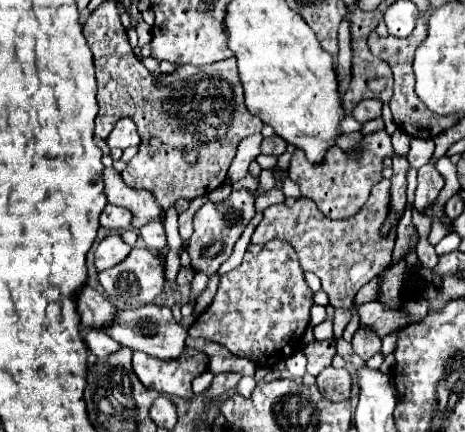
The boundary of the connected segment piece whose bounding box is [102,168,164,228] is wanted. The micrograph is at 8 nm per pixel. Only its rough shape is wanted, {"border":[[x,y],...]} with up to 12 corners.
{"border":[[104,168],[106,198],[132,210],[134,228],[162,220],[164,210],[150,190],[124,184]]}

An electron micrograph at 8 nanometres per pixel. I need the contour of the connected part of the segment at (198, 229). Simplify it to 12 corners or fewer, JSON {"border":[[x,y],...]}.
{"border":[[232,190],[194,214],[192,268],[216,274],[246,224],[254,194]]}

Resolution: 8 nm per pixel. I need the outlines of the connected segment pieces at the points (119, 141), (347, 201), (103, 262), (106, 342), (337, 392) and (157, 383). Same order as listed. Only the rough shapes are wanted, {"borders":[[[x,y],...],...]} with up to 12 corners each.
{"borders":[[[118,120],[106,144],[110,148],[138,146],[136,126]],[[384,130],[322,162],[296,148],[290,180],[332,218],[356,214],[394,156]],[[108,234],[96,250],[98,272],[120,264],[132,246]],[[96,330],[86,332],[84,342],[92,354],[106,358],[120,350],[112,338]],[[328,366],[316,376],[324,398],[350,398],[352,376]],[[188,348],[178,360],[134,352],[146,388],[192,398],[190,382],[208,356]]]}

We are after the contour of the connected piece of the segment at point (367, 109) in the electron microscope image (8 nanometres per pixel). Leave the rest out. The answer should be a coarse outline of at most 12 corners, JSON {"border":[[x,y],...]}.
{"border":[[362,100],[352,116],[364,124],[382,116],[380,100]]}

